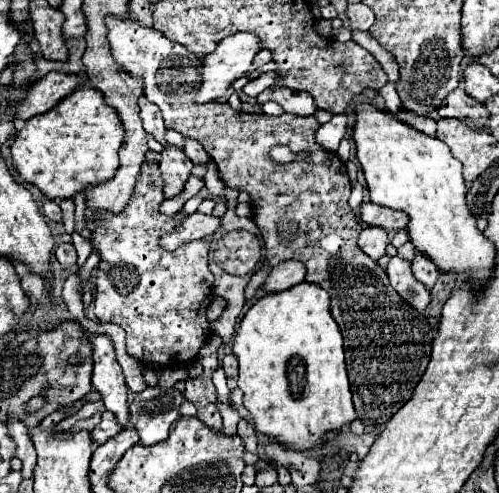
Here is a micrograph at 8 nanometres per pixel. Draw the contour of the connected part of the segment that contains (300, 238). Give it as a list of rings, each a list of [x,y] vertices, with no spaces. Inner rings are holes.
[[[106,17],[106,25],[112,57],[118,65],[130,71],[130,75],[144,81],[146,99],[160,107],[166,129],[174,129],[184,137],[200,141],[210,159],[216,163],[224,185],[236,191],[246,191],[250,195],[248,203],[252,207],[252,221],[258,225],[268,251],[266,267],[272,269],[282,261],[298,259],[306,265],[306,281],[316,283],[328,291],[330,313],[344,335],[346,365],[356,415],[364,425],[384,425],[386,421],[390,421],[392,415],[412,397],[420,377],[424,375],[430,361],[434,333],[430,329],[428,319],[422,313],[418,317],[410,313],[404,299],[388,283],[386,271],[358,247],[356,239],[362,231],[362,225],[348,205],[350,179],[346,173],[346,165],[338,155],[324,151],[314,141],[320,123],[314,117],[296,117],[290,113],[284,113],[280,117],[248,115],[234,111],[228,103],[196,105],[192,99],[194,91],[198,91],[200,85],[202,61],[194,53],[186,51],[186,47],[182,47],[180,43],[166,39],[160,31],[142,27],[132,19],[122,21],[116,17]],[[274,145],[286,145],[292,153],[308,153],[308,157],[304,161],[278,165],[268,155]]]

